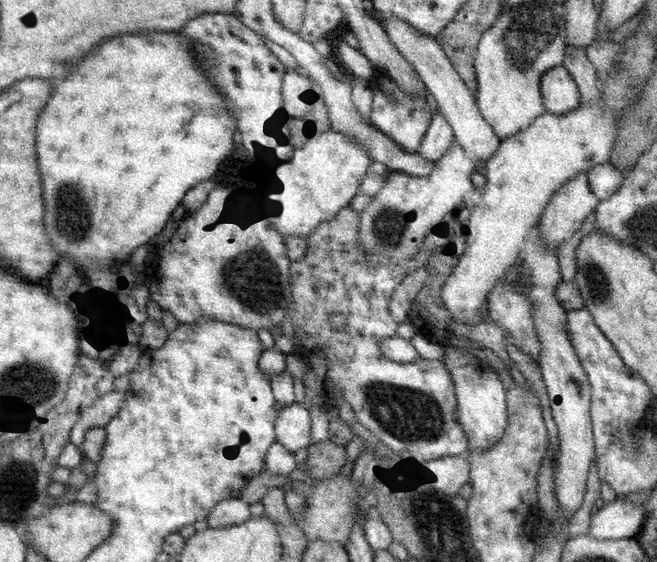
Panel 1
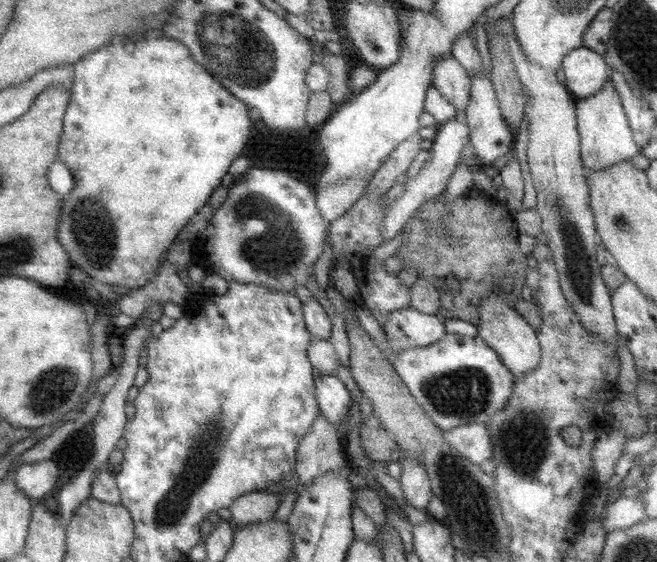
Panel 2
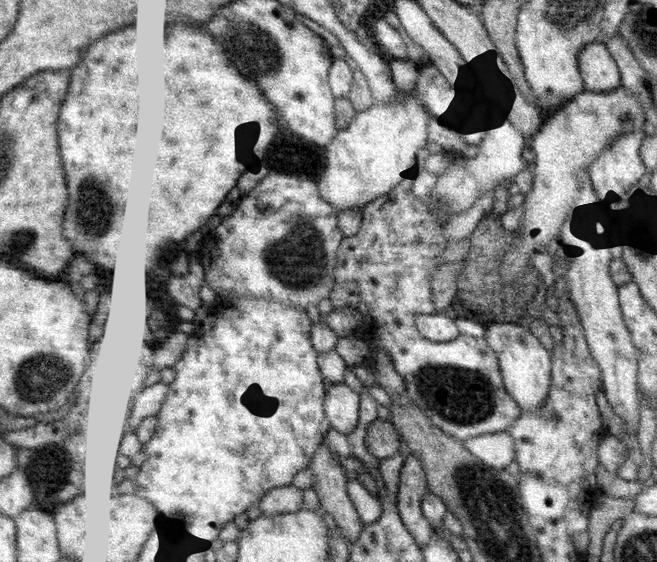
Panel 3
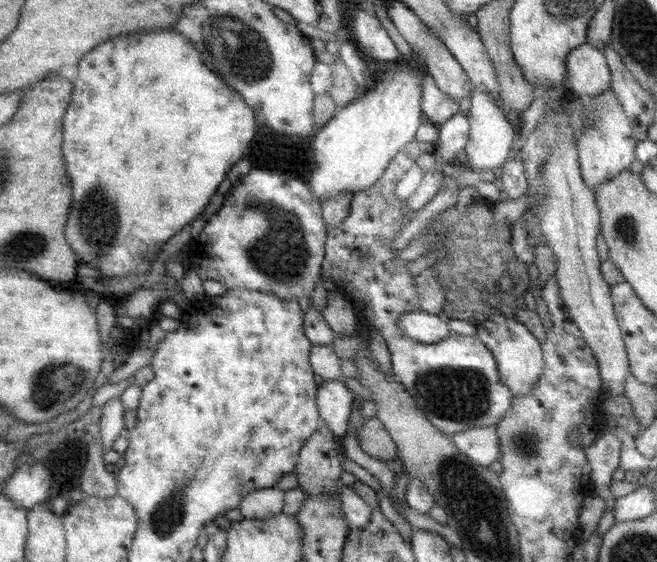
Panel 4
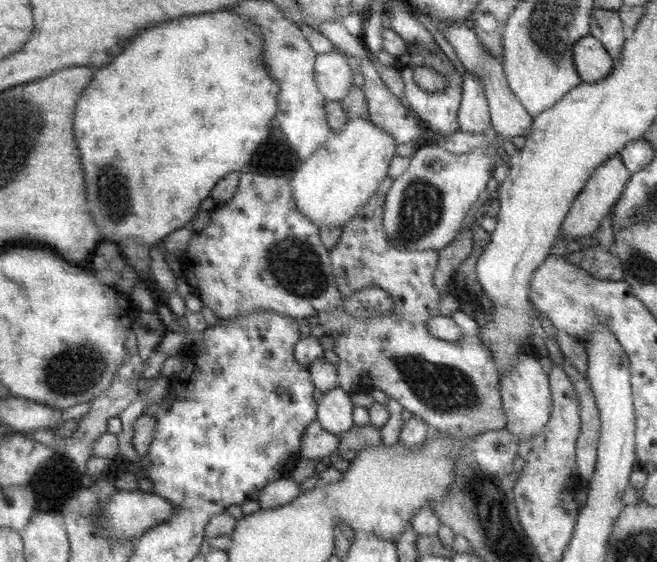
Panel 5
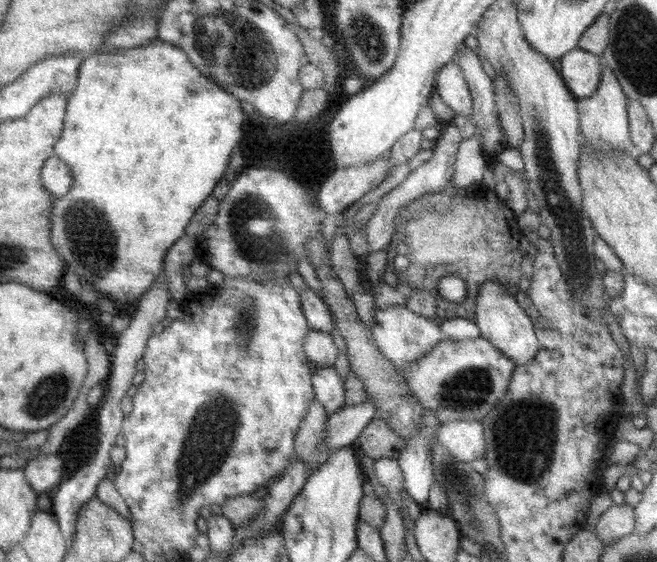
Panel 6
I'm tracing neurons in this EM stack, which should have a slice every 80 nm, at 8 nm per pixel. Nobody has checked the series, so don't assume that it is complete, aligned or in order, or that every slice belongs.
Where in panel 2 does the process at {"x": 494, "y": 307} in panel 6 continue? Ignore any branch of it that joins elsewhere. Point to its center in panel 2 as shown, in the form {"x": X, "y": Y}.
{"x": 503, "y": 328}

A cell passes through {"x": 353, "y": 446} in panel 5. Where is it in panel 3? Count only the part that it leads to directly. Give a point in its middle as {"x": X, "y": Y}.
{"x": 383, "y": 441}

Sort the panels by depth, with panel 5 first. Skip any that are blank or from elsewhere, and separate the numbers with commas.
5, 1, 3, 4, 2, 6

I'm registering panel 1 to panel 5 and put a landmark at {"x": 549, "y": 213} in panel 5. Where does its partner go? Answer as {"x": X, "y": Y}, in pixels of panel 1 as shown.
{"x": 513, "y": 239}

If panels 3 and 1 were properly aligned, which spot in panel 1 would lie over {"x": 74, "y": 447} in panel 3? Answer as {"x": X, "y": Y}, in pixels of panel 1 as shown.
{"x": 46, "y": 460}

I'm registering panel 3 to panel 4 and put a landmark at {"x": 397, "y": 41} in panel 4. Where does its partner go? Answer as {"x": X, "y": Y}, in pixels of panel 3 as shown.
{"x": 408, "y": 42}

